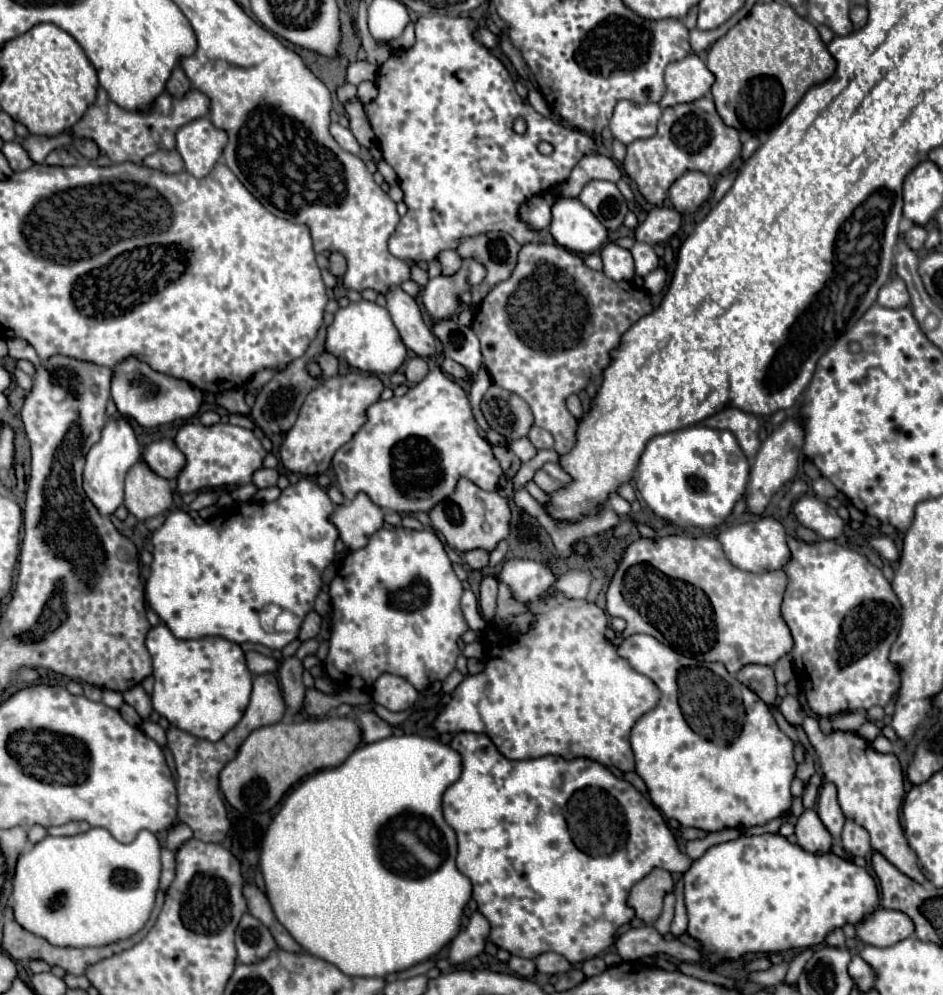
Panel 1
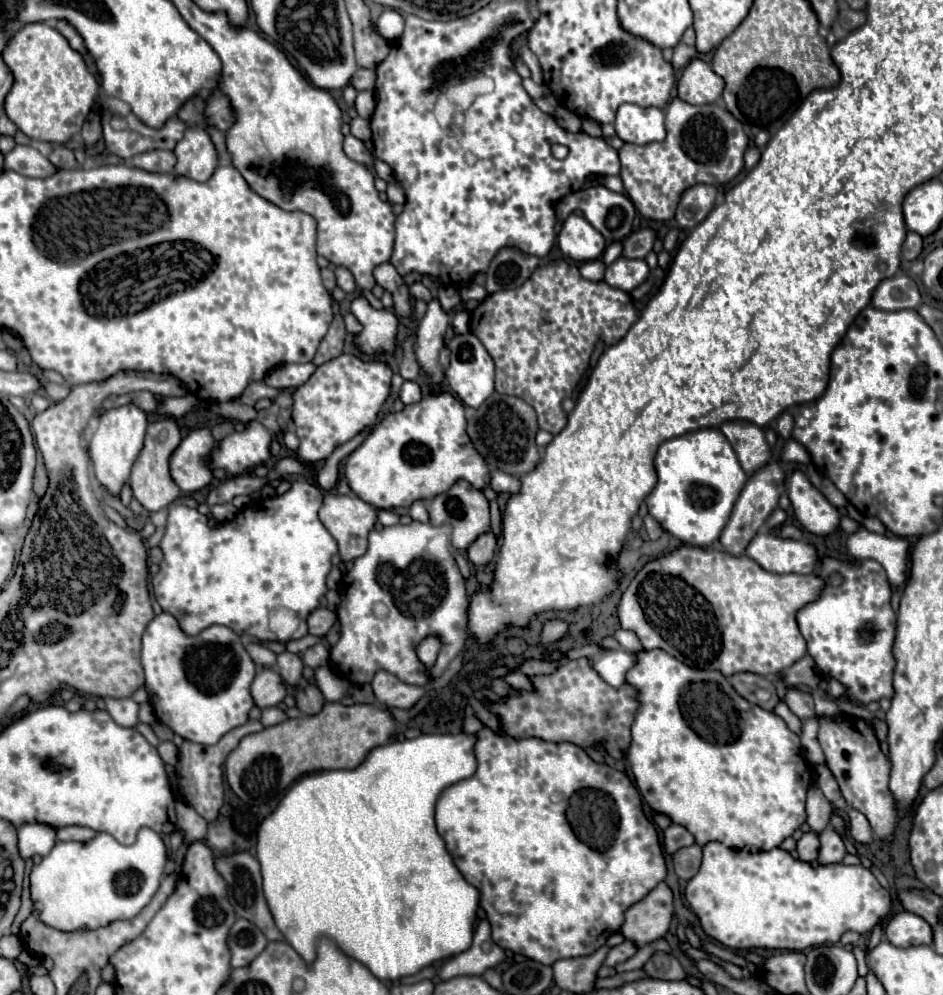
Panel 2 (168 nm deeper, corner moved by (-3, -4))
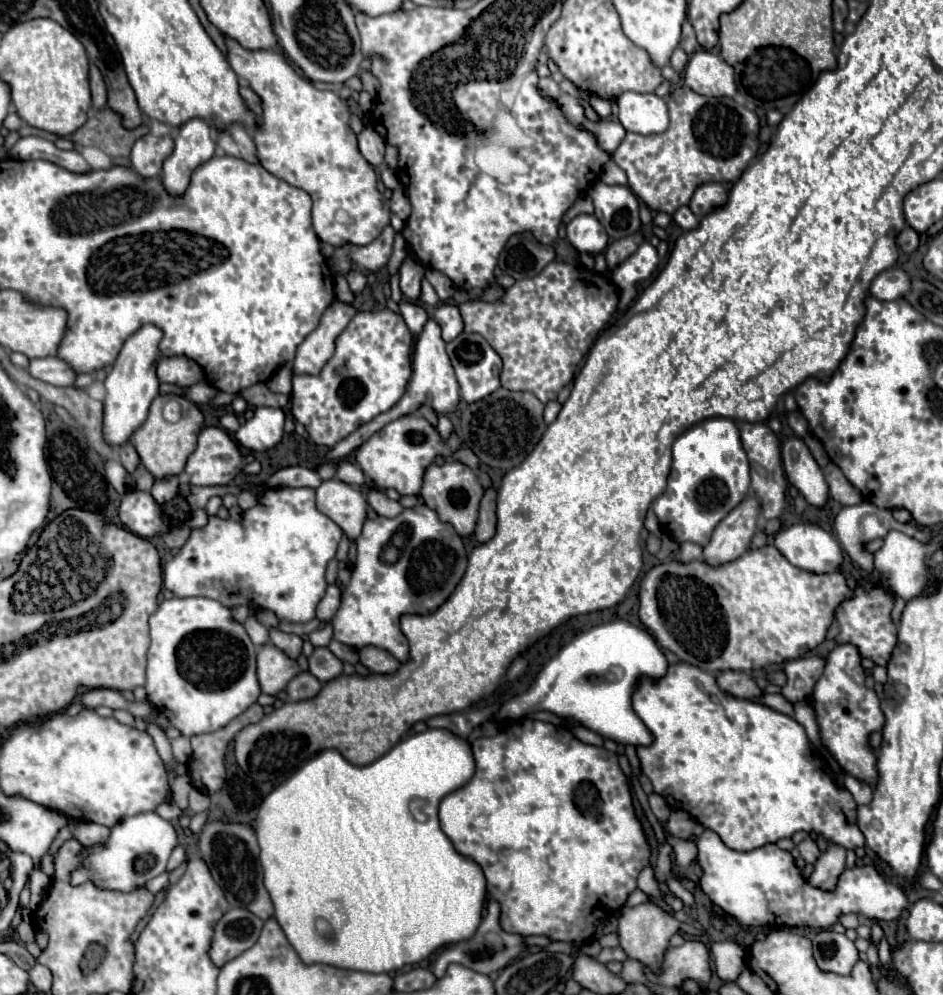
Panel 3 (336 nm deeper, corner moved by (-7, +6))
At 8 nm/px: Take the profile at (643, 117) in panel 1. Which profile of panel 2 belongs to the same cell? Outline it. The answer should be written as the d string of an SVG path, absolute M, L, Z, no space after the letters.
M622 103L616 111L616 133L626 143L646 145L664 141L664 113L658 107L636 107L634 103Z

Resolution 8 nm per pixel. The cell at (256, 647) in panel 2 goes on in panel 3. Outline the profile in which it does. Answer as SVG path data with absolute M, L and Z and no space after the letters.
M250 615L250 617L246 619L244 627L246 627L246 633L250 635L250 639L252 639L252 643L254 643L256 647L262 647L262 645L268 643L268 639L270 639L270 637L268 637L268 629L266 629L264 625L260 625L254 615Z

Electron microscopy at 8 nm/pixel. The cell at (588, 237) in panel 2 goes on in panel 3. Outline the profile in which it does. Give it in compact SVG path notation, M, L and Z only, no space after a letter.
M576 215L568 223L568 241L580 251L580 253L602 253L608 245L608 235L604 233L604 227L600 221L596 221L594 215Z

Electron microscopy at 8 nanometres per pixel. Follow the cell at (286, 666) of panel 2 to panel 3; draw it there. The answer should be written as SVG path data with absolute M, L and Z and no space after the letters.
M270 629L270 641L280 651L284 651L290 659L298 659L302 653L302 639L298 635L288 635L288 633L282 633L280 629Z

